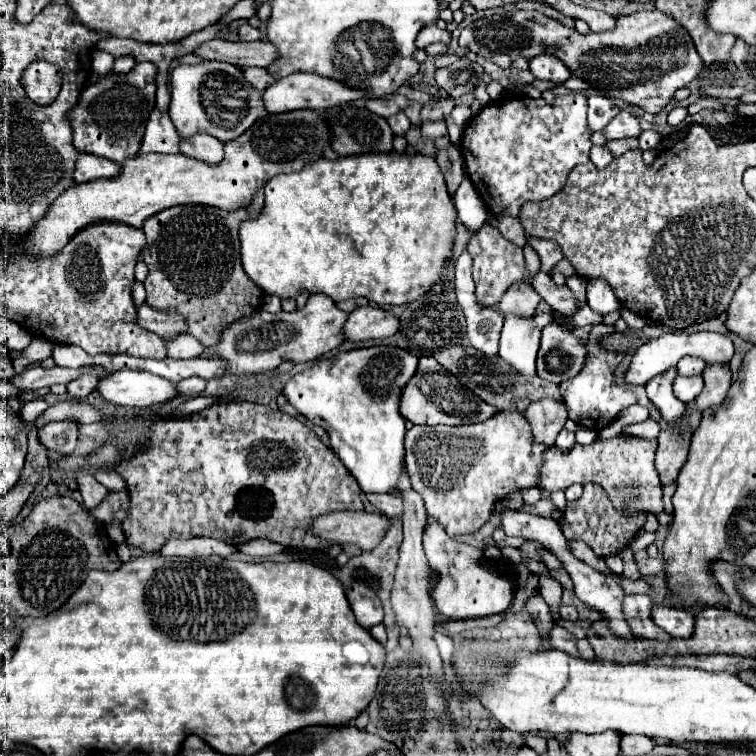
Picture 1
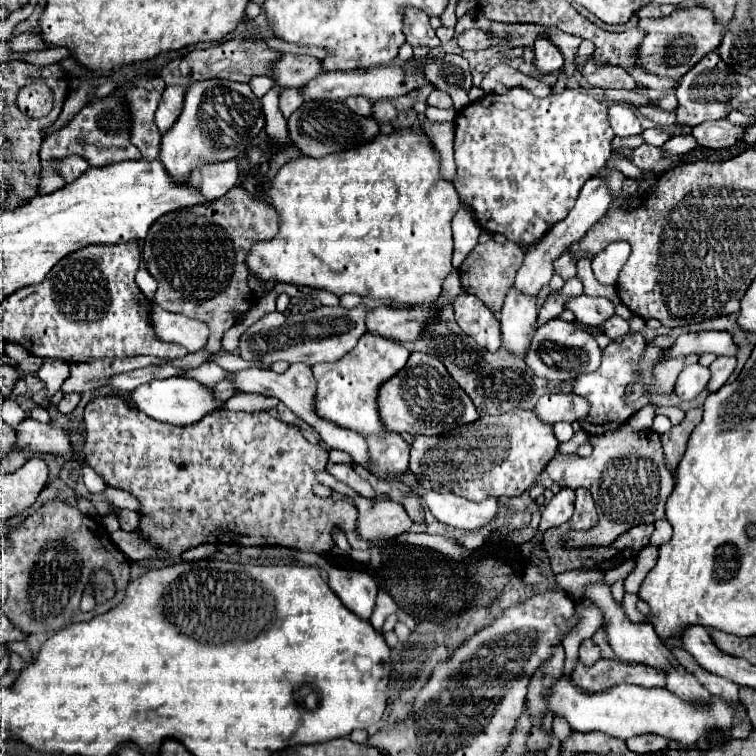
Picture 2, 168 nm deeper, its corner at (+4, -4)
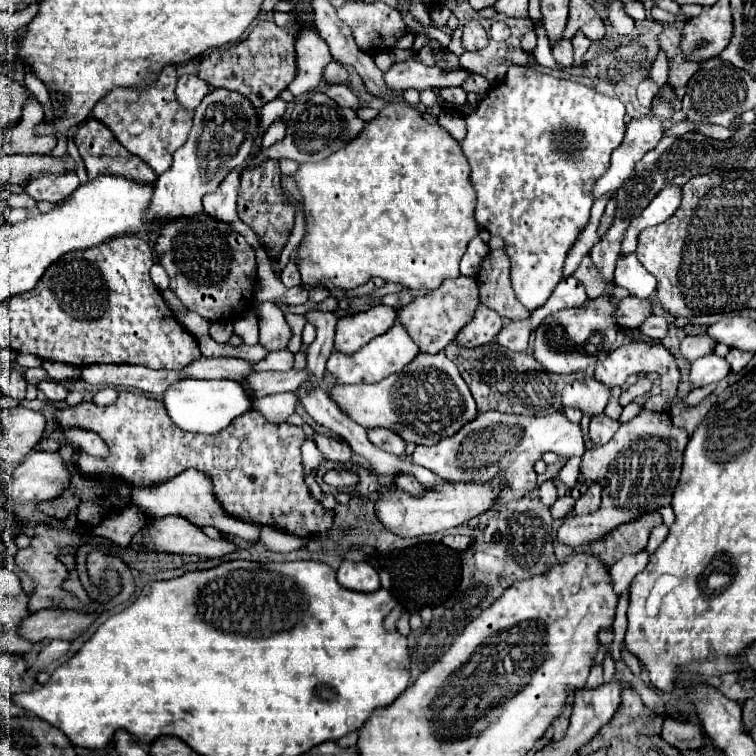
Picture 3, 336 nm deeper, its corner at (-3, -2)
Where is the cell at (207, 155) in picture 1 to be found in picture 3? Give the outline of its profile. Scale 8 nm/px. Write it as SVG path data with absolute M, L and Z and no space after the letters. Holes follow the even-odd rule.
M232 170L228 178L218 186L214 194L204 196L204 212L212 218L220 218L220 222L232 226L238 234L246 234L250 228L236 214L236 194L240 186L240 174Z

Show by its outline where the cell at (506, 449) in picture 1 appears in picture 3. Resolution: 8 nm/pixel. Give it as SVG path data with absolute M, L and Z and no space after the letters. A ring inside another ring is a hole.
M502 412L478 414L472 422L462 426L454 436L444 438L436 446L418 446L412 454L412 462L424 466L448 482L486 482L494 476L504 476L508 486L500 494L500 504L522 498L526 492L536 488L534 462L540 460L544 452L554 452L564 458L584 454L584 438L580 424L570 422L562 412L532 418Z

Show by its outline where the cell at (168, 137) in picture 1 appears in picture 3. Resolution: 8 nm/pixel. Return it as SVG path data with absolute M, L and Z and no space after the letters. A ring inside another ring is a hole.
M184 74L180 76L176 86L176 98L184 108L194 110L202 102L204 94L208 94L208 90L212 90L212 86L208 86L204 80L200 80L198 76Z

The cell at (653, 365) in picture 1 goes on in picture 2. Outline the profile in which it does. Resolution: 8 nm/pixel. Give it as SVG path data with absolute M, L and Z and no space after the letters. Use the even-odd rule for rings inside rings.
M695 332L695 334L681 334L675 344L671 344L663 354L653 362L657 366L661 360L669 358L679 358L679 356L689 356L689 354L705 354L711 352L715 356L735 356L735 342L729 332Z

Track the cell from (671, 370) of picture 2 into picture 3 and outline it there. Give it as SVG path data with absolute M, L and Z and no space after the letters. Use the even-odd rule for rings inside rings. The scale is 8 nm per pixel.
M706 334L686 336L686 338L682 340L680 354L682 354L686 360L694 362L696 358L700 358L700 356L704 356L704 354L710 354L710 352L714 350L714 344L716 344L716 342L712 342Z

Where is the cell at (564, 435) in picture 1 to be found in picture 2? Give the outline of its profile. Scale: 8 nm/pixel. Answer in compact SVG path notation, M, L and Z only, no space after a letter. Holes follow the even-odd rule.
M567 422L555 424L553 430L555 430L555 436L559 438L559 442L567 442L567 440L571 440L571 436L573 436L573 428L571 428L571 424L567 424Z

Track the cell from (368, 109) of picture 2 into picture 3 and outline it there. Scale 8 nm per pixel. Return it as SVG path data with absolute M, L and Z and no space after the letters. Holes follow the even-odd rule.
M332 84L326 88L326 92L336 104L340 104L344 108L352 108L352 110L362 108L362 100L346 84Z

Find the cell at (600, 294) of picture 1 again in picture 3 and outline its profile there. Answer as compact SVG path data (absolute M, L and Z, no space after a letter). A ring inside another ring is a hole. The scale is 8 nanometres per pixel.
M666 186L648 206L646 210L632 220L628 232L626 232L626 240L622 244L622 254L630 254L636 250L636 236L650 226L656 226L664 220L668 220L678 208L680 208L680 196L682 196L682 188L680 186Z

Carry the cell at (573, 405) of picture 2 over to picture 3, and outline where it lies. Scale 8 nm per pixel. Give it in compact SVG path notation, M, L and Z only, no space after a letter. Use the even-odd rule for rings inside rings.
M594 378L574 380L562 392L564 406L580 408L584 414L592 416L602 414L608 400L610 400L610 388L606 388L602 382L596 382Z

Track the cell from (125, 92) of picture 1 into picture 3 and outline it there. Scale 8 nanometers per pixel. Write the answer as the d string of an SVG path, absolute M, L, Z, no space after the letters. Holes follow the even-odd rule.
M88 118L88 122L84 122L78 128L74 142L78 146L82 160L84 160L84 166L88 170L90 180L98 178L100 174L120 174L124 178L136 178L136 182L156 182L154 170L150 170L138 156L128 154L128 150L124 146L120 146L120 142L114 138L114 134L96 118Z

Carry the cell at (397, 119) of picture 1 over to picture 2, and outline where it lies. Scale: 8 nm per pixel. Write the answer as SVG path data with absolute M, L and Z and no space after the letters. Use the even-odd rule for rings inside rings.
M379 100L373 104L373 118L379 122L393 122L397 118L397 110L389 100Z

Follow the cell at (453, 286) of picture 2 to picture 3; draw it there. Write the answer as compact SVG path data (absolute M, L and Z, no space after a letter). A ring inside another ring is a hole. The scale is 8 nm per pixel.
M458 276L454 280L444 280L440 288L414 298L410 304L406 304L398 312L398 322L402 322L412 336L412 340L418 344L420 352L438 354L442 348L446 348L456 334L472 320L472 314L476 312L476 306L480 304L478 284L474 278Z

